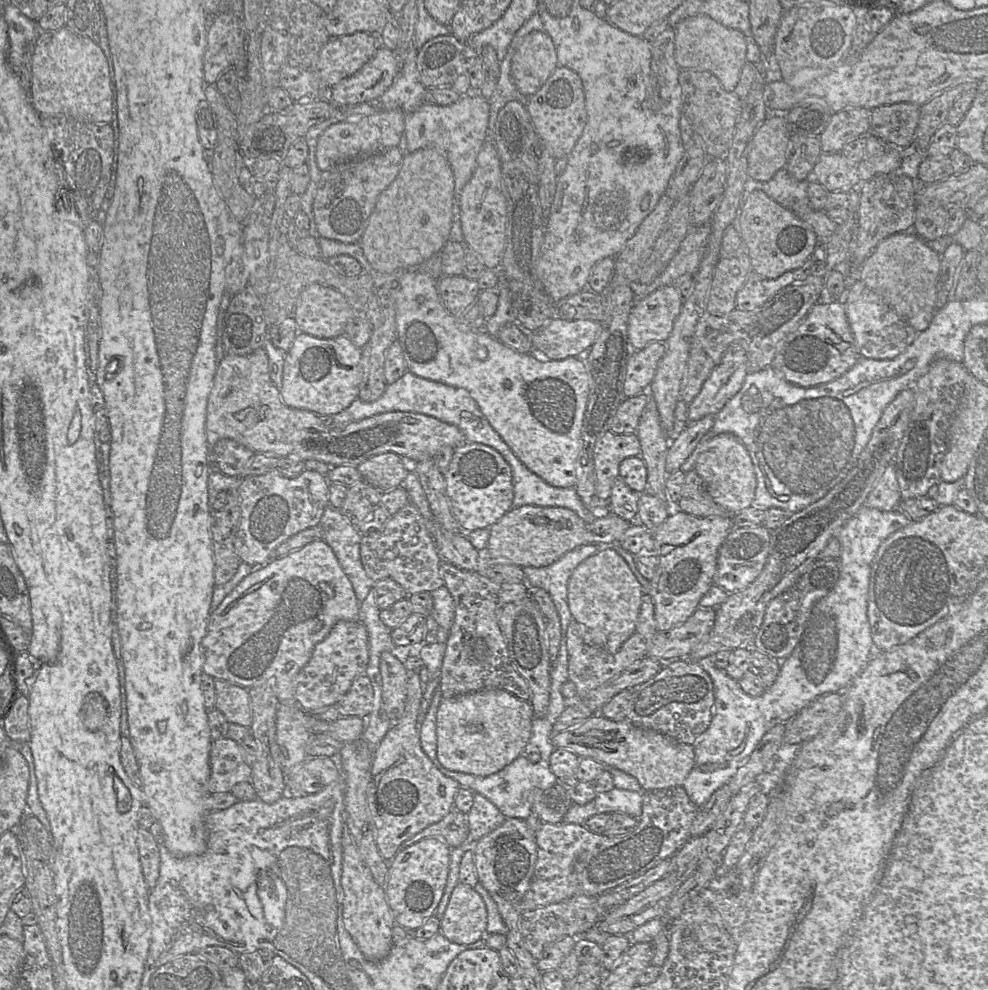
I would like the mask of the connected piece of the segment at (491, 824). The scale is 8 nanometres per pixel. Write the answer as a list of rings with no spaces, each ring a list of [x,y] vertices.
[[[474,793],[473,804],[467,813],[469,835],[467,843],[475,845],[482,837],[499,827],[506,817],[485,796]]]

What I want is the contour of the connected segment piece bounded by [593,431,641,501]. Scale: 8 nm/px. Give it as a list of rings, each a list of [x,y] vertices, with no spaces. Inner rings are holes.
[[[607,431],[593,451],[596,475],[595,496],[609,501],[612,484],[619,477],[619,465],[628,457],[640,457],[641,446],[636,434],[615,434]]]

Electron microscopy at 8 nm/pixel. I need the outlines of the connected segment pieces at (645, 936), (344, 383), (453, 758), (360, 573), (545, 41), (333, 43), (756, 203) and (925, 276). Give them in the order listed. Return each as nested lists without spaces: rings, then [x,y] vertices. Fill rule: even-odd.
[[[663,918],[652,919],[648,924],[635,929],[631,933],[630,941],[651,943],[654,947],[651,964],[661,968],[669,953],[669,924]]]
[[[299,332],[285,354],[282,386],[283,402],[291,408],[303,409],[317,415],[337,414],[358,399],[362,380],[362,350],[346,335],[320,339]]]
[[[482,689],[441,700],[436,714],[437,759],[445,768],[489,776],[514,761],[524,750],[532,732],[533,709],[529,701],[521,700],[502,689]]]
[[[331,505],[326,507],[319,525],[324,530],[323,541],[333,550],[361,603],[375,583],[367,575],[361,561],[362,534],[339,509]]]
[[[545,31],[529,34],[517,48],[511,63],[514,83],[528,98],[544,85],[559,66],[556,47]]]
[[[367,32],[331,37],[321,50],[314,72],[331,88],[357,73],[380,48],[376,36]]]
[[[754,190],[744,196],[738,218],[740,235],[747,249],[752,270],[768,279],[776,279],[786,272],[799,269],[820,243],[806,222],[762,190]]]
[[[915,232],[897,233],[882,240],[859,270],[859,279],[878,293],[917,332],[925,331],[936,314],[941,260]]]

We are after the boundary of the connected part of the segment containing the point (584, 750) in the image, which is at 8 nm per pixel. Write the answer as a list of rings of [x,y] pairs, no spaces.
[[[600,713],[568,730],[553,733],[551,742],[555,748],[568,749],[580,758],[595,759],[635,777],[644,791],[682,786],[695,765],[693,745],[678,742],[652,729],[638,727],[629,720],[615,722],[606,719]]]

